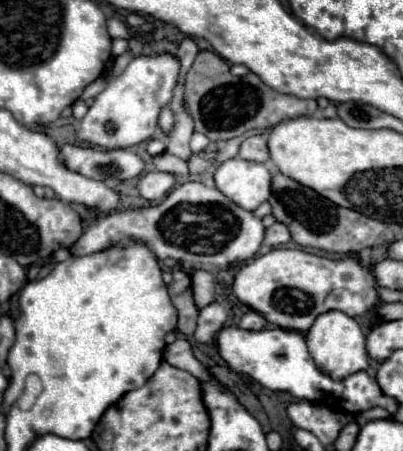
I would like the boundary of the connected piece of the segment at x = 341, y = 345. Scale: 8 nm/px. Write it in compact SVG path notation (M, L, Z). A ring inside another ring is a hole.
M330 310L326 314L320 314L312 328L306 332L308 350L318 366L320 372L328 374L332 380L344 380L350 374L356 374L360 370L368 370L368 354L366 354L366 340L364 334L354 318L350 318L344 312Z

